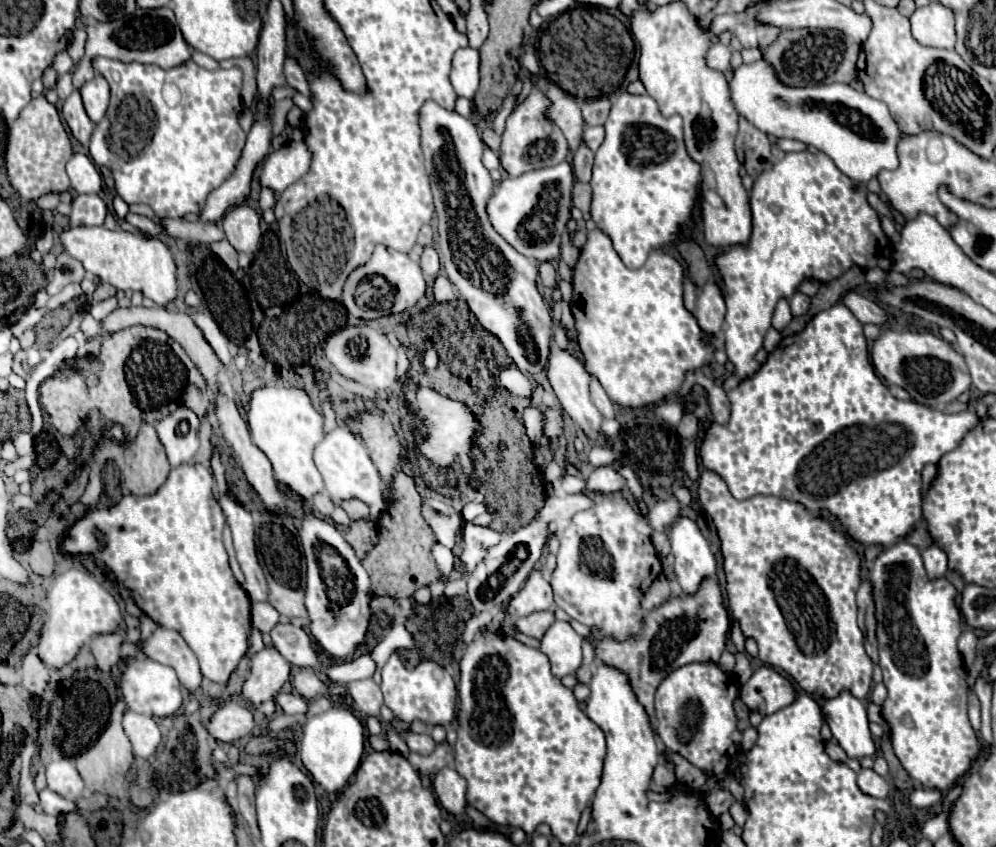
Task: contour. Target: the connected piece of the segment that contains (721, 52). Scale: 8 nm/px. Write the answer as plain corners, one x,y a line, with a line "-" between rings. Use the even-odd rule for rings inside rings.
717,41
707,53
707,65
717,71
727,71
727,61
731,61
731,49

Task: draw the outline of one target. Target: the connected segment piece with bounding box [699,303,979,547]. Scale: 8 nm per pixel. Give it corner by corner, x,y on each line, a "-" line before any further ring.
837,303
825,311
819,311
817,315
813,315
809,319
809,323
805,325
803,331
799,331
791,337
785,337
769,353
767,361
755,371
755,377
747,377
747,381
741,381
735,389
731,389
727,393
727,397
731,403
731,415
729,415
727,425
719,425
713,421
705,429
705,435
703,435
703,441
699,447
699,457
701,457
703,469
717,473
727,483
731,495
739,501
755,497
755,495
767,495
767,491
773,495
773,487
779,487
777,497
801,503
811,513
821,511
821,509
829,511
845,527
849,537
853,537
855,541
859,541
863,545
873,543
873,545
891,547
893,543
897,543
897,539
901,539
903,535
907,535
913,529
913,525
921,519
921,471
923,471
923,467
927,463
937,463
945,453
953,451
959,445
959,441
965,437
965,433
969,433
979,423
979,417
973,411
945,415
937,409
929,409
929,407
919,405
915,401
895,399
889,393
887,385
877,377
877,373
869,361
869,347
867,347
867,339
863,335
863,325
841,303

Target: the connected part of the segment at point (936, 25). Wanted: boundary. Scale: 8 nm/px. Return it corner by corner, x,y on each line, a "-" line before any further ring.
931,1
925,7
915,9
909,17
911,35
927,47
953,49
955,47
955,17
953,11
941,5
939,1

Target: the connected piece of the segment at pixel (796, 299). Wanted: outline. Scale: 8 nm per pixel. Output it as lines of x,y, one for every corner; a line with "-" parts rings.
797,291
797,293
791,297
789,305
791,305
791,313
793,313
793,315
805,315
807,309
809,309
809,297
807,297
805,293

